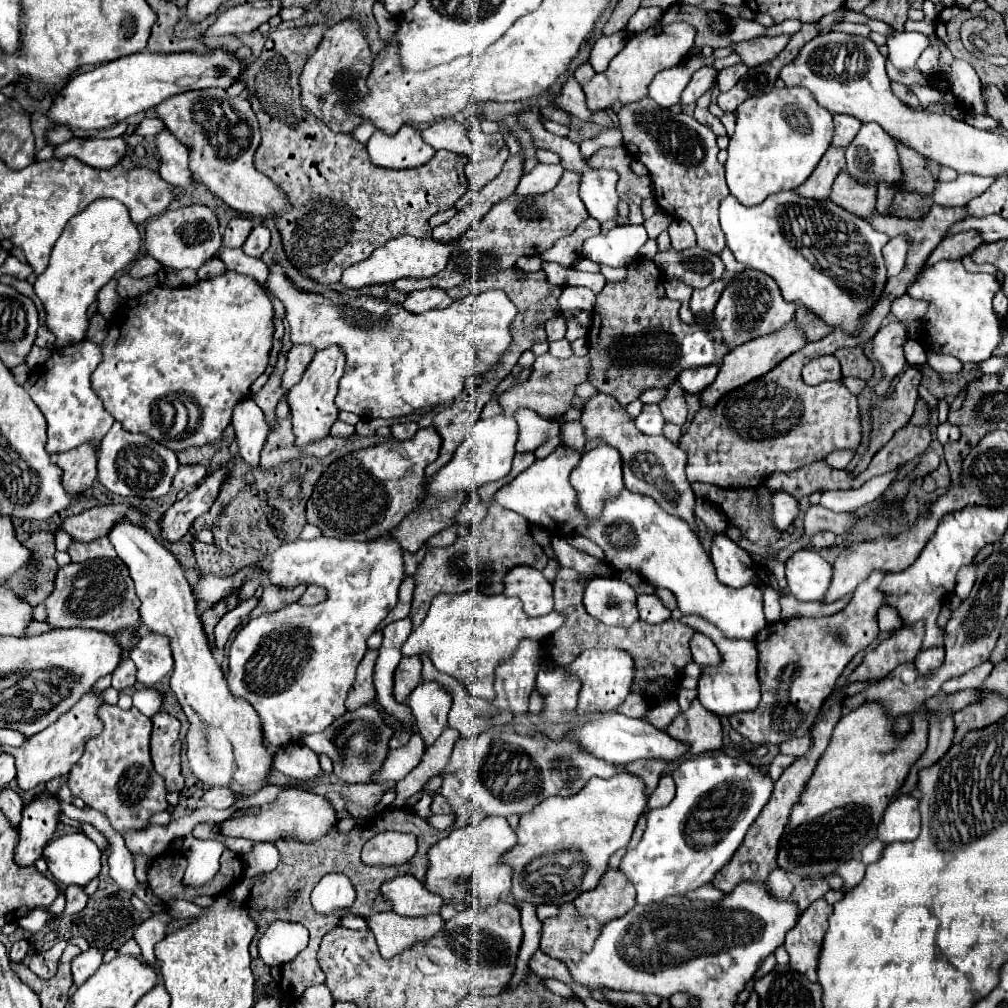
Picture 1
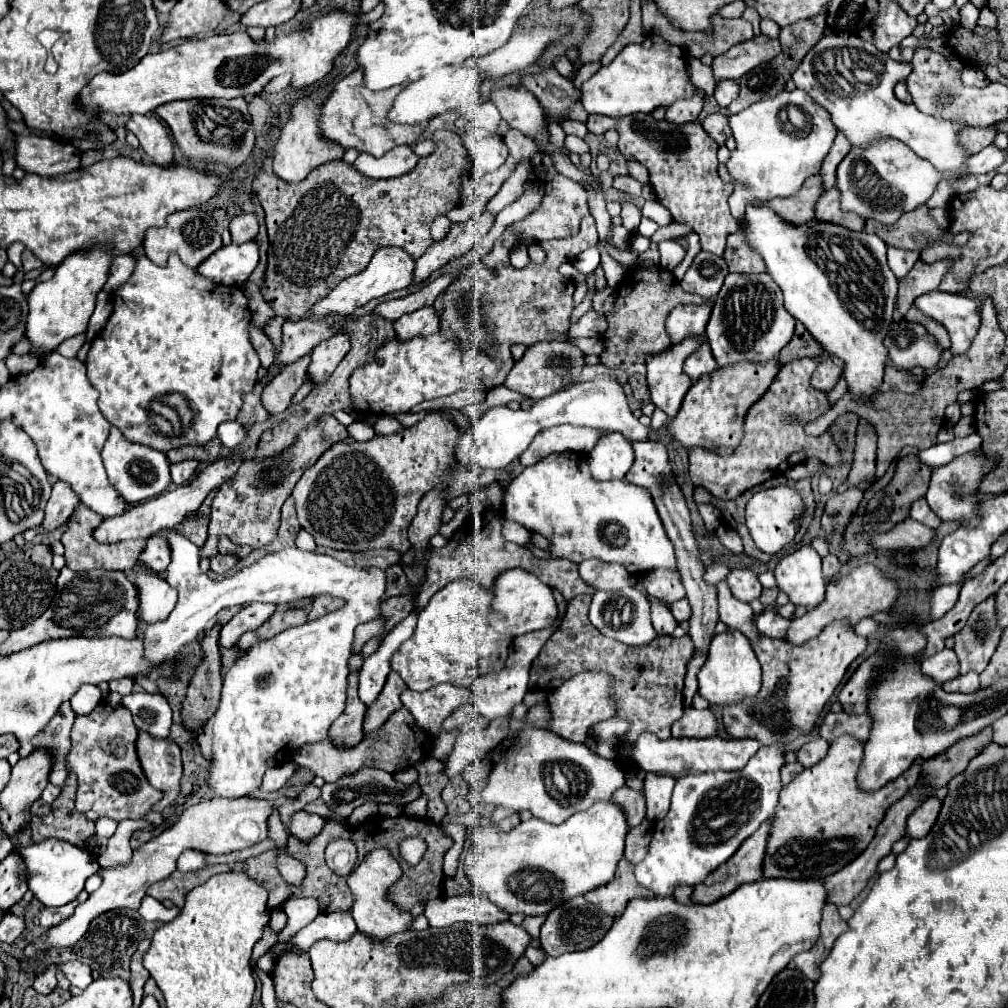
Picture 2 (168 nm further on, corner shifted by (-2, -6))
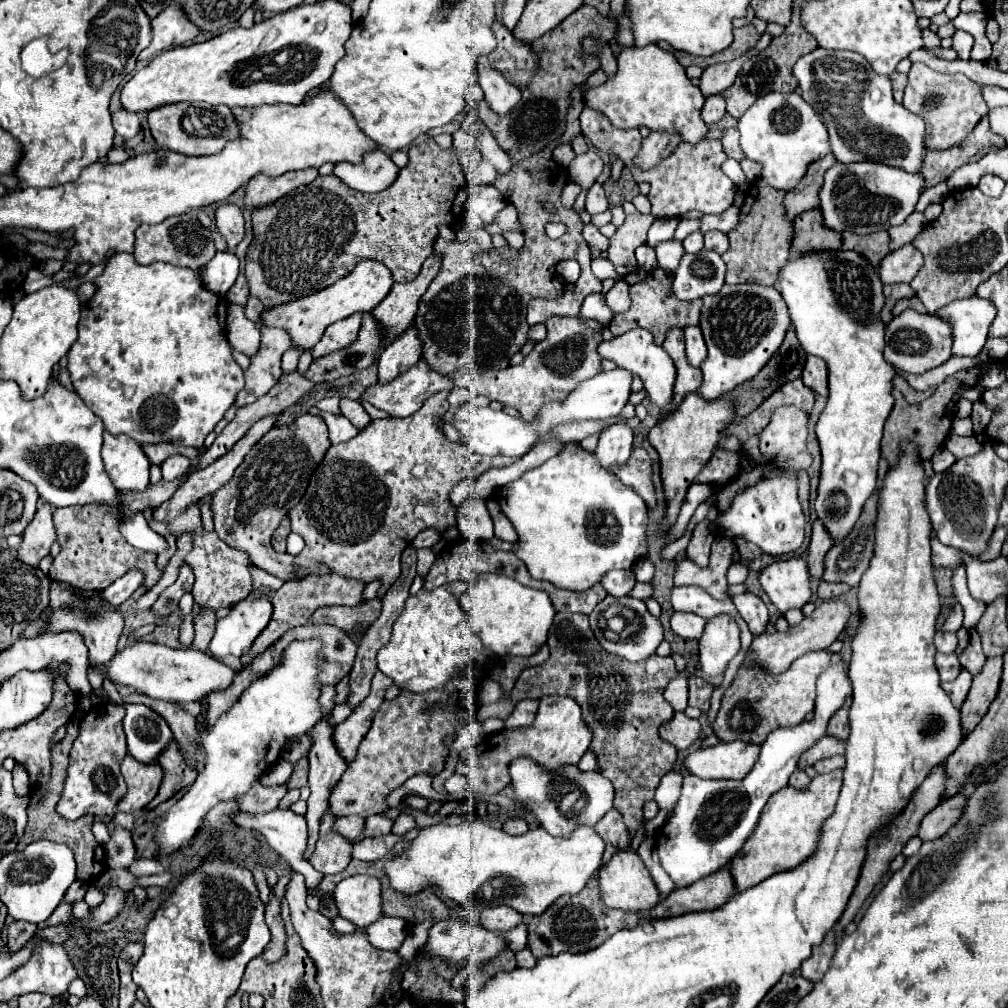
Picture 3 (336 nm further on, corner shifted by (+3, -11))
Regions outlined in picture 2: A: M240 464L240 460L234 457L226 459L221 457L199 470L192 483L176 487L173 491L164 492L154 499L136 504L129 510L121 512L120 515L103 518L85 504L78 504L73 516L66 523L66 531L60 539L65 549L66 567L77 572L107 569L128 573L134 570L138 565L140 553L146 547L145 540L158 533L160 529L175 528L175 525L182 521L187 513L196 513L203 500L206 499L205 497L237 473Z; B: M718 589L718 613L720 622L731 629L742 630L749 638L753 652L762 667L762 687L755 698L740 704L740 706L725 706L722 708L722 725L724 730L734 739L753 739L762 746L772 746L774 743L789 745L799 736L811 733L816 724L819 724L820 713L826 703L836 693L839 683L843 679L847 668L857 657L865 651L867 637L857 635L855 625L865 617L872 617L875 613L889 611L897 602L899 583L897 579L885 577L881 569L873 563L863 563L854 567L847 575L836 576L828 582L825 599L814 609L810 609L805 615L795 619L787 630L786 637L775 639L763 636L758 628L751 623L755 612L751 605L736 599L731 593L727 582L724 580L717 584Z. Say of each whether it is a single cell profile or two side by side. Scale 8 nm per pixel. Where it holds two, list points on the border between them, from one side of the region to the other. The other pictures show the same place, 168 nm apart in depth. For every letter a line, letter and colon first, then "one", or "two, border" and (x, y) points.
A: two, border (104, 518), (92, 531), (92, 536), (98, 542), (115, 543), (137, 538), (144, 541)
B: two, border (854, 625), (846, 618), (840, 618), (832, 620), (815, 636), (801, 643), (783, 638)

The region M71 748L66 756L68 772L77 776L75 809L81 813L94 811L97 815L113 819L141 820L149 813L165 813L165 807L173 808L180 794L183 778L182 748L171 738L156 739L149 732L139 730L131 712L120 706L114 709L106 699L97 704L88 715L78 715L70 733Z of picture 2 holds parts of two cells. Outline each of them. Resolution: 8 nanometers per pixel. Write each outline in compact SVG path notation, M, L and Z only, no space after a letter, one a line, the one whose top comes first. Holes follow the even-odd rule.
M106 699L99 702L88 715L75 718L66 767L68 772L77 776L77 811L84 814L94 811L117 822L141 820L157 802L161 802L164 792L150 785L138 759L138 733L131 712L123 706L114 709Z
M139 730L136 747L138 759L150 785L164 792L161 802L157 802L152 811L165 813L165 807L173 808L180 794L180 785L183 778L182 748L171 738L156 739L149 732Z

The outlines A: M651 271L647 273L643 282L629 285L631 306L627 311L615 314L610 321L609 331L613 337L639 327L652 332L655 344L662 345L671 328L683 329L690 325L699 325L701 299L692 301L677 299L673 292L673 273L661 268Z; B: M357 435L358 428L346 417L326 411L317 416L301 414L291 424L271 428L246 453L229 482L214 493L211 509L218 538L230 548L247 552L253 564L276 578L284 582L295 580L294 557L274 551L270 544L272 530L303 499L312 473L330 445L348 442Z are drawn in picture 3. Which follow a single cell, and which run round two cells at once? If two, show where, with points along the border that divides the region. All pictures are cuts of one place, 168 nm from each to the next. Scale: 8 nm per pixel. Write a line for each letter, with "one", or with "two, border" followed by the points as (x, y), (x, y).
A: one
B: two, border (317, 416), (321, 417), (327, 427), (328, 438), (331, 444)

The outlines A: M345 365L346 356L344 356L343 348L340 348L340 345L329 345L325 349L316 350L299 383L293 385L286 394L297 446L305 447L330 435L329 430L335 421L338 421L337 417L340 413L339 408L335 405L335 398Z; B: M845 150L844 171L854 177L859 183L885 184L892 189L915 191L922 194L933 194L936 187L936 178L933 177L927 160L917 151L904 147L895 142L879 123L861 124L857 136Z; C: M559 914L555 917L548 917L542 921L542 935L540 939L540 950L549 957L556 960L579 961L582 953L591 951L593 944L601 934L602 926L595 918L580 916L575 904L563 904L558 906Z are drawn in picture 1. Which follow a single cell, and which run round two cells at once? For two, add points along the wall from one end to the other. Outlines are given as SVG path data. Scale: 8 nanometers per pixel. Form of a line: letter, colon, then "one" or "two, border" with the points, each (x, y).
A: one
B: two, border (896, 142), (895, 146), (903, 173), (903, 182), (900, 188)
C: one

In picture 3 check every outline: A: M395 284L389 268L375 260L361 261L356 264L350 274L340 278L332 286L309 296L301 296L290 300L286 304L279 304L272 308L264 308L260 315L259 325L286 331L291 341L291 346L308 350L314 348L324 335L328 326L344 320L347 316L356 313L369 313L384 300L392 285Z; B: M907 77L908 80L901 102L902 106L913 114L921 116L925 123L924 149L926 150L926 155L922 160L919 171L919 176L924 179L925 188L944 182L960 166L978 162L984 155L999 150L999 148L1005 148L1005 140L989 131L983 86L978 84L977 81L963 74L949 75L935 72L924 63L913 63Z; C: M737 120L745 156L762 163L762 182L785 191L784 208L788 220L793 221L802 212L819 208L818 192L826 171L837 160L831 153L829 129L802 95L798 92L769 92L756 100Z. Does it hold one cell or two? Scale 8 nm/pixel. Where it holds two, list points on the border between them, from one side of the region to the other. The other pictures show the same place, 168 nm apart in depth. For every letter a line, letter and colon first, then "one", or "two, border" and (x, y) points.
A: one
B: two, border (985, 113), (958, 143), (943, 150), (926, 152)
C: two, border (830, 153), (828, 152), (813, 162), (807, 168), (802, 179), (785, 191)

